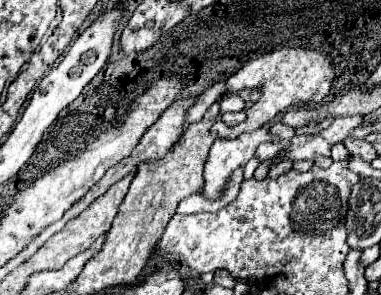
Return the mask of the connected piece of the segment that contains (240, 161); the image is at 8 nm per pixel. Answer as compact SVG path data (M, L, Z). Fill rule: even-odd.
M269 124L255 132L241 134L235 140L215 140L205 162L203 196L207 200L217 200L217 196L223 194L223 188L227 188L231 174L237 168L245 166L253 158L255 148L265 140L277 142L277 138L269 136Z

